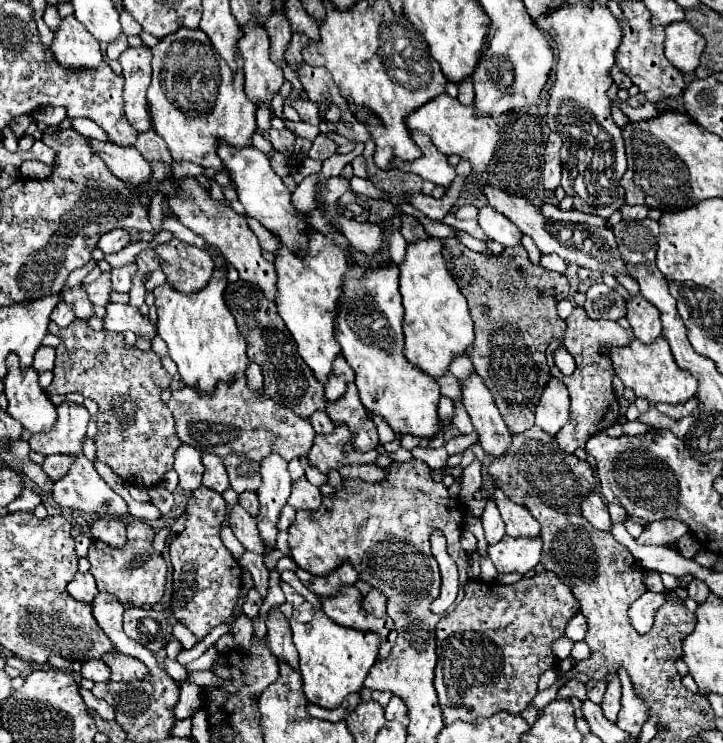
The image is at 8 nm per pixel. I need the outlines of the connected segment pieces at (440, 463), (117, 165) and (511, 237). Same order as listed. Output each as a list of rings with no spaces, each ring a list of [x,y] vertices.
[[[415,447],[411,453],[413,453],[413,457],[425,461],[431,469],[443,469],[445,463],[447,463],[447,457],[449,457],[449,453],[443,447],[441,449],[431,449],[431,447],[421,449],[421,447]]]
[[[87,139],[87,141],[89,141],[89,145],[93,145],[93,149],[97,149],[97,153],[109,165],[111,173],[117,175],[121,181],[127,181],[129,185],[133,185],[137,189],[141,189],[143,185],[149,183],[151,167],[135,147],[121,149],[119,145],[103,143],[97,139]]]
[[[485,205],[479,209],[479,225],[489,235],[489,239],[501,243],[503,247],[515,247],[521,241],[521,231],[505,215]]]

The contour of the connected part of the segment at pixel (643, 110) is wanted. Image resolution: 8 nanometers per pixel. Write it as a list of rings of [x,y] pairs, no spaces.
[[[641,93],[619,103],[619,109],[629,117],[629,121],[643,121],[643,119],[655,117],[659,113],[659,109],[651,101],[647,101],[645,97],[641,97]]]

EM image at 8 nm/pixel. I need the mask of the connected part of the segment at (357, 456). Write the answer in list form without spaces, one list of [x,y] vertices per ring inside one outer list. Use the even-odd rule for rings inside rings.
[[[337,425],[329,435],[317,435],[315,443],[309,451],[309,463],[319,467],[319,471],[327,473],[329,469],[337,469],[343,463],[371,463],[375,455],[357,453],[351,447],[351,431],[347,425]]]

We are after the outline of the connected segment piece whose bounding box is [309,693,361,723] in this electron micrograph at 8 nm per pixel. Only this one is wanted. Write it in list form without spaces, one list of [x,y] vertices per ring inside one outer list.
[[[351,693],[337,709],[321,709],[319,705],[309,705],[309,713],[317,719],[325,719],[325,721],[343,721],[357,705],[361,703],[361,695],[359,693]]]

